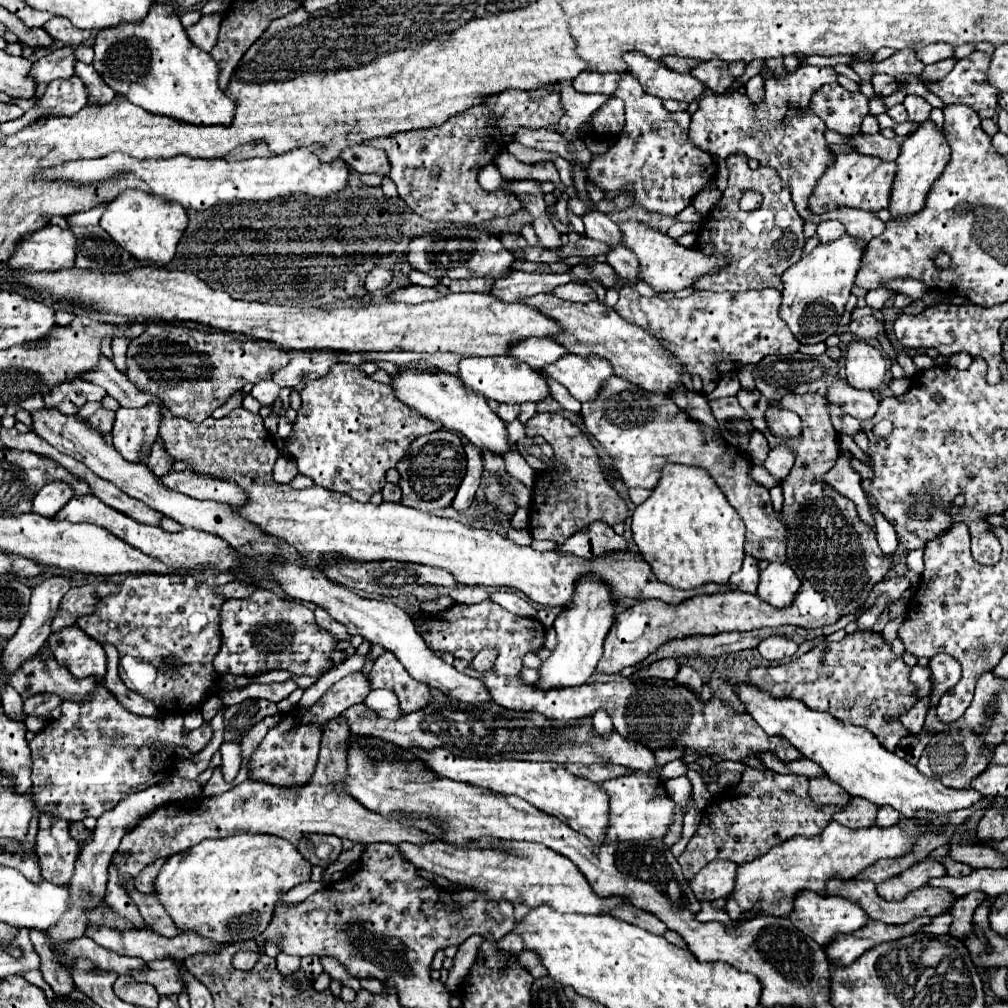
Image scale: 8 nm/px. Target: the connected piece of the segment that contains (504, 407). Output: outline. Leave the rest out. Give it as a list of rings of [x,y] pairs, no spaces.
[[[488,401],[488,405],[492,407],[492,411],[496,411],[496,415],[500,415],[500,419],[504,423],[510,423],[518,417],[518,405],[508,405],[508,403],[496,403],[496,401]]]

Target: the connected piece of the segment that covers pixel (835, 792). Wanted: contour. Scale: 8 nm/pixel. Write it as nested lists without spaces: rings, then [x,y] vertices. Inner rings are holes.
[[[826,775],[810,779],[810,797],[816,805],[838,805],[844,807],[850,801],[850,795],[832,783]]]

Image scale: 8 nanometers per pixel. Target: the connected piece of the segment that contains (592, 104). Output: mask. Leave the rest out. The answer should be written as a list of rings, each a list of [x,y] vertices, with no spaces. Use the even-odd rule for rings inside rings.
[[[556,83],[550,85],[550,89],[558,89],[562,93],[562,105],[566,109],[564,117],[560,119],[560,131],[566,139],[580,139],[578,129],[586,123],[586,119],[600,109],[600,105],[604,105],[610,97],[606,95],[584,95],[578,93],[570,83]]]

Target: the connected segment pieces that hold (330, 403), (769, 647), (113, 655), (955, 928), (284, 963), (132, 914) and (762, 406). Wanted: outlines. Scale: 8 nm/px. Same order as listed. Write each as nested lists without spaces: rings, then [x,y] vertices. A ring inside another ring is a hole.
[[[336,363],[324,377],[316,381],[306,381],[306,387],[300,391],[300,397],[302,407],[292,425],[292,433],[286,437],[284,457],[294,459],[298,473],[310,477],[316,485],[330,491],[346,493],[360,503],[368,503],[374,493],[384,489],[386,473],[396,467],[396,463],[406,455],[410,443],[416,437],[442,429],[438,421],[424,419],[418,411],[410,409],[400,399],[396,399],[392,387],[368,379],[354,365],[346,363]]]
[[[768,637],[758,645],[758,651],[764,659],[774,661],[774,659],[786,659],[796,653],[798,645],[792,639],[786,637]]]
[[[102,645],[106,649],[106,655],[108,655],[108,671],[106,671],[106,677],[104,677],[104,683],[106,687],[112,691],[112,695],[132,713],[136,715],[148,715],[148,717],[160,717],[160,709],[154,707],[154,703],[150,703],[148,699],[144,699],[142,695],[130,691],[118,677],[118,651],[112,647],[112,645]]]
[[[972,891],[964,897],[958,897],[956,903],[950,907],[950,913],[954,917],[954,923],[950,927],[950,933],[958,939],[964,939],[964,933],[972,931],[972,915],[976,911],[976,907],[986,899],[986,895],[982,891]]]
[[[283,952],[276,957],[276,968],[282,975],[290,976],[300,968],[300,957],[288,955]]]
[[[110,865],[110,875],[108,875],[108,891],[104,897],[104,903],[120,913],[126,921],[132,923],[132,927],[142,929],[144,927],[144,919],[138,913],[138,907],[132,903],[132,899],[126,895],[126,891],[120,887],[118,883],[118,873],[116,873],[116,865]]]
[[[740,389],[736,397],[738,397],[738,401],[740,401],[742,409],[750,415],[754,429],[756,429],[756,431],[760,431],[760,433],[766,437],[768,445],[770,445],[770,447],[784,445],[784,441],[782,441],[782,439],[778,439],[778,437],[774,437],[774,435],[768,431],[768,427],[766,427],[764,413],[766,413],[766,409],[768,409],[768,401],[764,399],[764,395],[760,395],[760,391],[756,391],[756,389],[754,389],[754,391]]]

